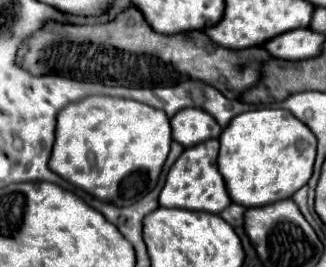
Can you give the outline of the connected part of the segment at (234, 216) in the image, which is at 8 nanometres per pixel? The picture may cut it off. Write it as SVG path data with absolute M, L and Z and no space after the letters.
M232 203L232 205L228 205L228 207L220 213L220 217L222 217L226 223L230 223L232 227L242 227L242 225L244 225L244 211L246 211L244 207Z

